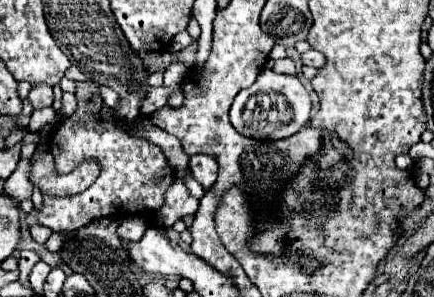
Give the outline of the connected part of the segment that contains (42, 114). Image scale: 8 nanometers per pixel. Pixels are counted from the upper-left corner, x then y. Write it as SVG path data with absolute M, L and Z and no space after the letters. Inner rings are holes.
M53 108L33 110L29 130L31 130L31 132L39 132L43 126L47 126L47 124L51 124L51 122L55 122L55 110L53 110Z

